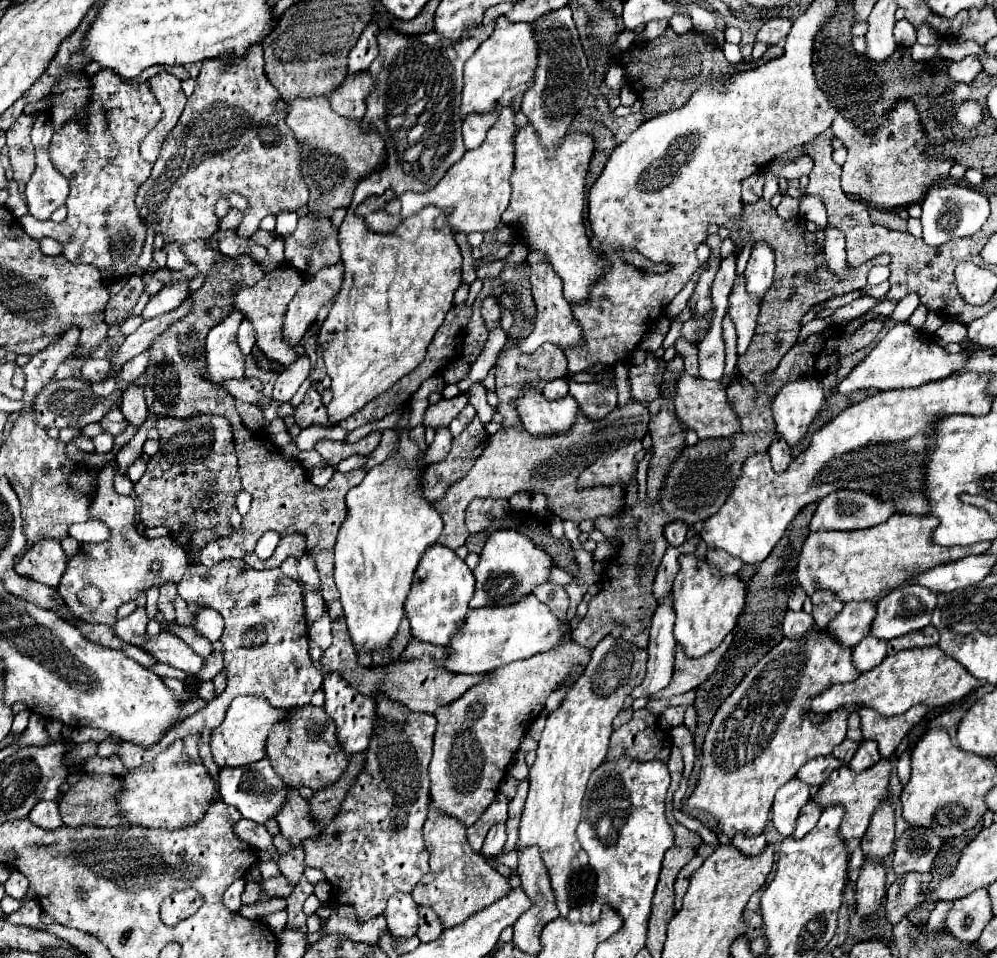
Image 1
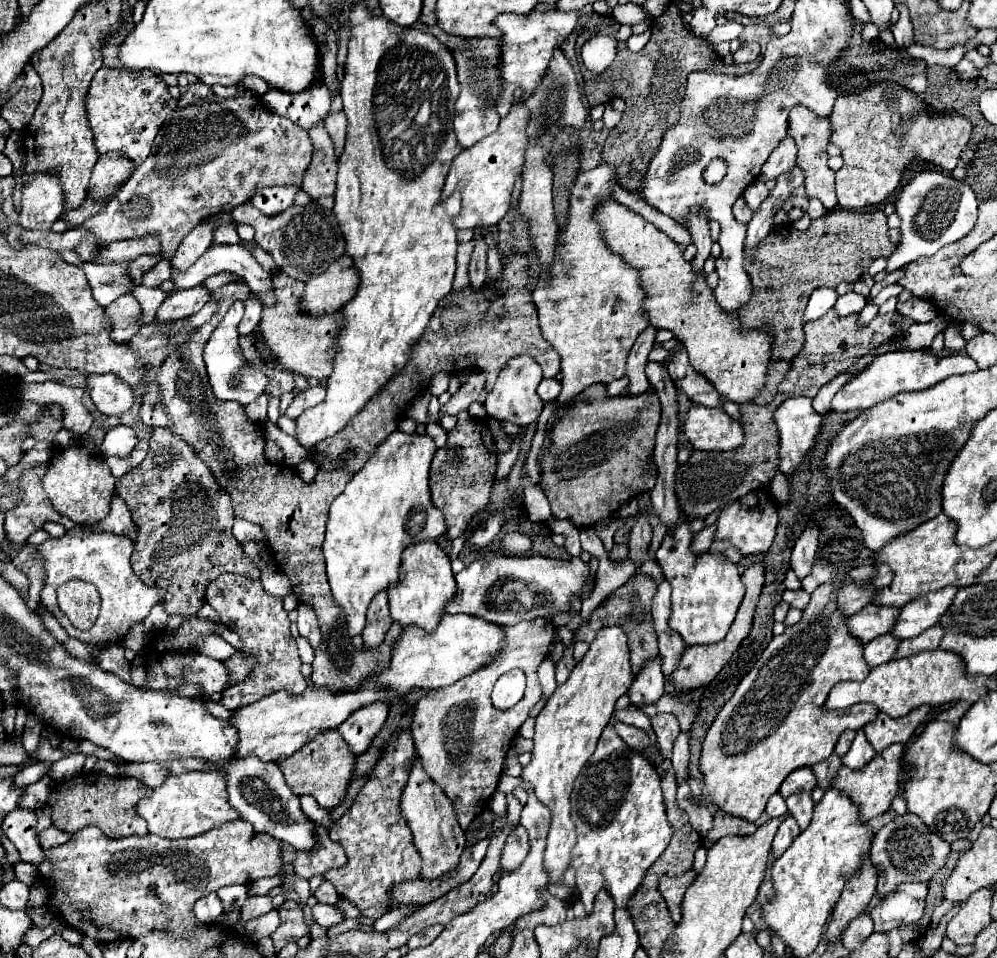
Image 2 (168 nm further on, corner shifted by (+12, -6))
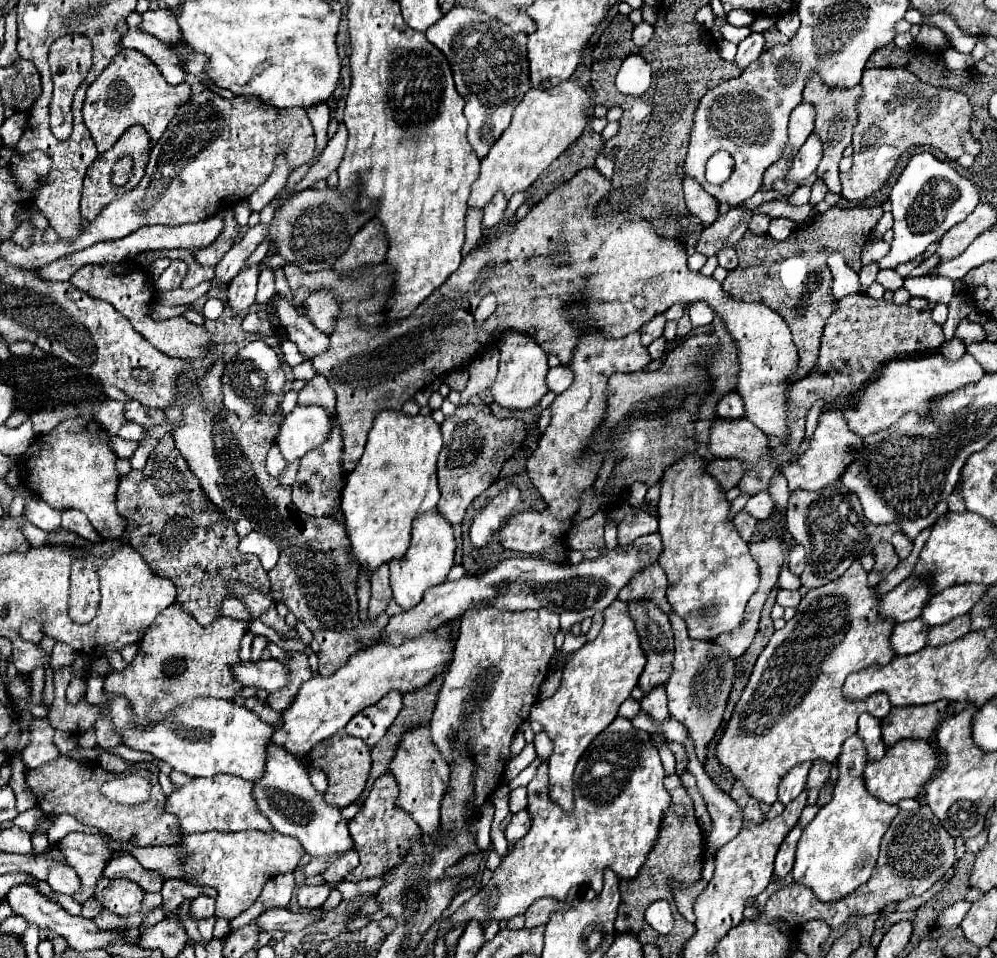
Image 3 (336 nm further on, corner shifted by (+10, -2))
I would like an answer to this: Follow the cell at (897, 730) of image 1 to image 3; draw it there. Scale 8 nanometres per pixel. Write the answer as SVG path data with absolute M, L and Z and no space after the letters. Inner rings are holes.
M949 701L893 707L883 719L883 741L891 747L903 739L929 739L945 717Z

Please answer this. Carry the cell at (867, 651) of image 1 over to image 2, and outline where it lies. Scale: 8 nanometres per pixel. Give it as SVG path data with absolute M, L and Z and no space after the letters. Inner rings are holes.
M879 635L877 639L863 645L863 659L873 669L881 663L887 663L893 657L893 651L897 649L899 639L893 639L893 635Z

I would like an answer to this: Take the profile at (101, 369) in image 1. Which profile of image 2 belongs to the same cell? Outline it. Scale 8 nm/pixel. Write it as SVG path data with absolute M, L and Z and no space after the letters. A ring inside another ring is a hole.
M113 373L87 375L87 391L95 407L105 415L121 415L133 405L131 387Z

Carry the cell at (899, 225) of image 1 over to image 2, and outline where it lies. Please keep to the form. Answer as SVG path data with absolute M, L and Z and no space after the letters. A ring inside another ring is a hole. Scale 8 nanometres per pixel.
M833 209L825 217L811 221L809 231L799 233L793 225L771 229L771 233L761 241L755 261L744 261L753 285L749 303L740 313L741 325L745 331L769 331L773 333L773 359L765 377L765 385L753 399L757 405L767 405L777 393L777 383L789 369L789 361L801 349L803 341L803 309L813 289L817 287L837 287L841 281L857 283L867 267L875 259L889 259L897 243L889 237L887 217L883 211L861 213Z

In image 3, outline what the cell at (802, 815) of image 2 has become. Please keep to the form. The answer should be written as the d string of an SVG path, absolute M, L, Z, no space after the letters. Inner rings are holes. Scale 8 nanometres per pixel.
M817 759L813 761L813 767L809 771L809 777L807 777L807 791L809 791L809 799L807 803L809 805L815 805L817 797L819 797L819 789L829 781L829 773L831 773L831 763L823 761L823 759Z

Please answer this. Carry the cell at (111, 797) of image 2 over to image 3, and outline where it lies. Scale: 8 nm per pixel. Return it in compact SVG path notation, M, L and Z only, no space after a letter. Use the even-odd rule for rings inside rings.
M59 757L35 771L27 771L27 789L35 793L39 809L47 815L63 815L69 813L83 825L97 827L107 833L111 839L135 847L151 847L151 845L179 845L183 833L179 831L179 819L175 815L165 813L167 797L161 791L161 785L153 781L151 799L139 807L119 807L119 803L111 803L99 795L99 783L109 779L123 777L105 771L97 761L81 761L73 757Z

